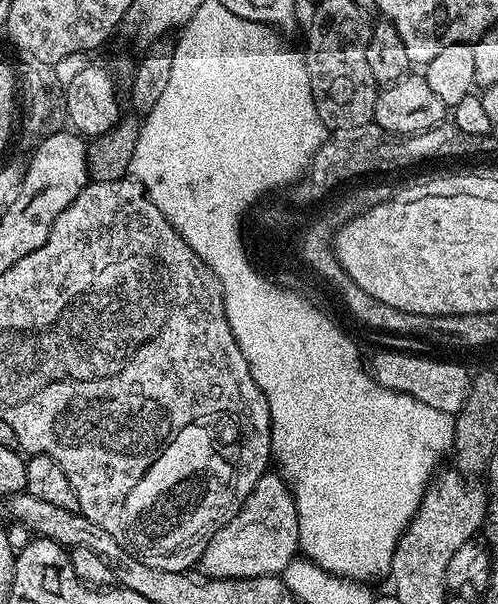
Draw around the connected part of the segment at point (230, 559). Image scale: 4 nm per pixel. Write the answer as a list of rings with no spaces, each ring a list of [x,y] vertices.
[[[282,474],[262,475],[253,485],[253,493],[243,508],[209,541],[197,567],[209,579],[256,579],[266,575],[282,576],[286,567],[297,558],[299,522],[291,485]]]

